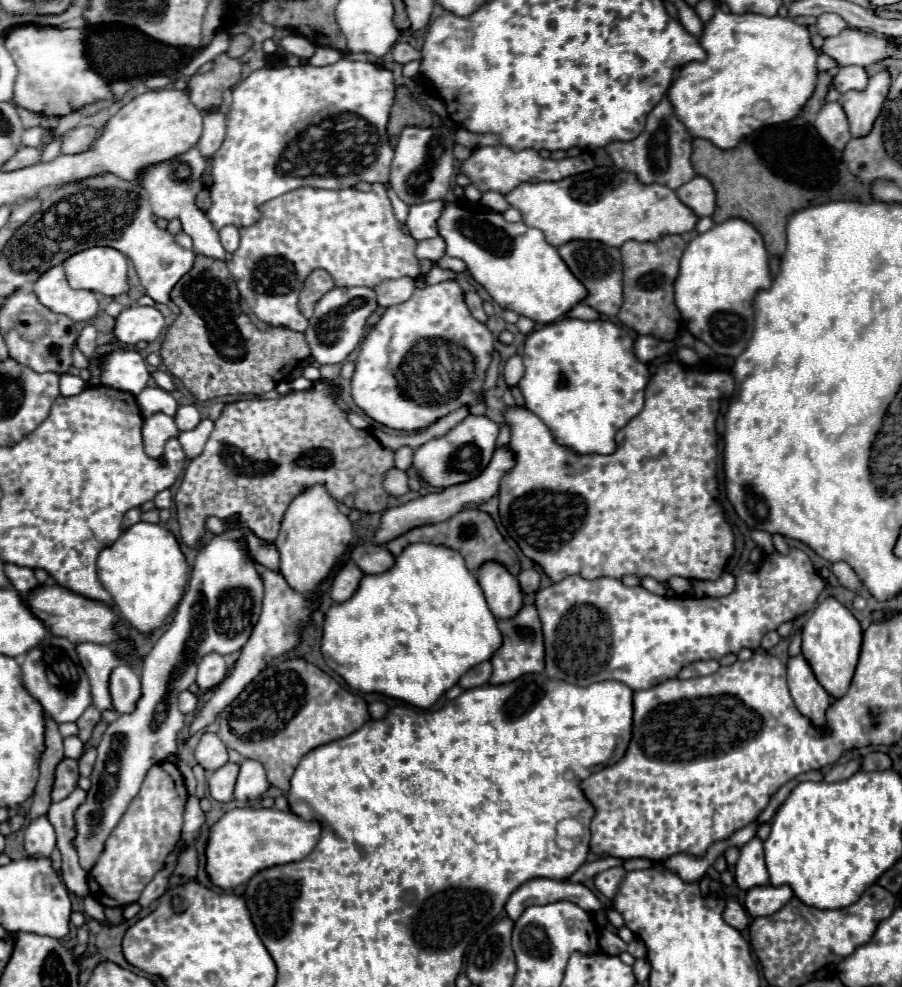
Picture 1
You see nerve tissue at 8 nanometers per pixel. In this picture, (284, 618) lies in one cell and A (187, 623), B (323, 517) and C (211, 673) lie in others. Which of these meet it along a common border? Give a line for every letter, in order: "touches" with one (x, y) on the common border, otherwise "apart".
A: touches (261, 608)
B: touches (292, 587)
C: touches (224, 678)

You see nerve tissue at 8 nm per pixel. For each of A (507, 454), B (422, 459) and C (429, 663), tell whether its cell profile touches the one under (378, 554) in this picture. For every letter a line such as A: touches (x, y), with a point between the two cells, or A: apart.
A: touches (377, 543)
B: apart
C: touches (383, 571)

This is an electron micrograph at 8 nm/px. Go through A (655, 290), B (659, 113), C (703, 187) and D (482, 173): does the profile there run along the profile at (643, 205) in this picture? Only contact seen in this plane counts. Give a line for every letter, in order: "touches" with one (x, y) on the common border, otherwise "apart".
A: touches (651, 241)
B: touches (643, 181)
C: touches (686, 204)
D: touches (548, 180)

